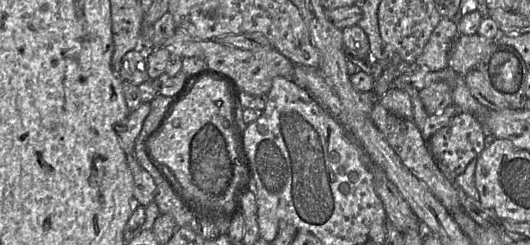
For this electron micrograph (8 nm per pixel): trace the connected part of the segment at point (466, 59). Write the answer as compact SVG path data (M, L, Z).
M459 34L449 52L448 66L458 74L466 75L490 53L495 41L477 34Z

